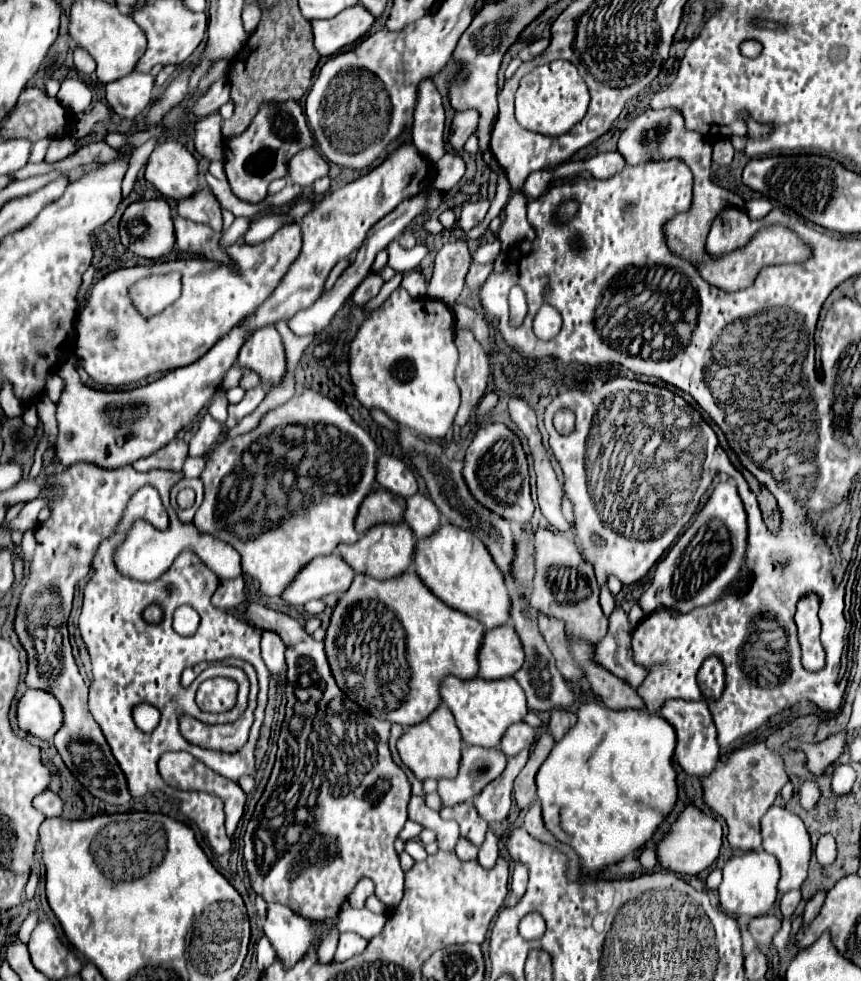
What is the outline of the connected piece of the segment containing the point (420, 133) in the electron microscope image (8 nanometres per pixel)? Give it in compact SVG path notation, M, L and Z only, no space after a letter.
M425 79L419 85L415 123L411 129L413 145L417 147L417 151L423 157L437 161L441 153L447 153L445 141L443 141L443 131L445 131L443 99L441 99L439 91L435 89L433 81Z

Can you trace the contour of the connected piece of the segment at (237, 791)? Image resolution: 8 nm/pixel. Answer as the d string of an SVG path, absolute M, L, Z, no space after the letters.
M163 753L159 759L159 773L163 777L163 781L175 789L183 789L183 791L205 791L205 793L213 793L217 797L223 799L225 812L225 828L229 837L232 837L243 815L243 801L245 795L241 791L241 787L235 781L229 781L221 775L217 775L213 769L209 769L203 763L197 763L197 759L189 753Z

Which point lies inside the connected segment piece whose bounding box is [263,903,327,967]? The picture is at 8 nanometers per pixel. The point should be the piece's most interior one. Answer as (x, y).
(291, 935)

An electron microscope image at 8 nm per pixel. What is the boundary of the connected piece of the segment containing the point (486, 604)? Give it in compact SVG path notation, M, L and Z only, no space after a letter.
M441 523L431 535L417 541L413 555L415 573L421 581L453 609L463 611L469 617L481 621L487 629L505 625L509 621L509 591L501 571L493 563L493 557L485 545L471 531L453 523Z

